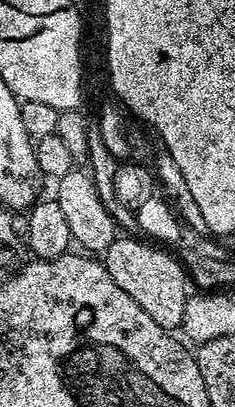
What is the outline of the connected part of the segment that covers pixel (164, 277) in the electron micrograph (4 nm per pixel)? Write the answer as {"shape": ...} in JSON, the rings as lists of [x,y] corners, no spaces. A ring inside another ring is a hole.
{"shape":[[[119,236],[104,251],[104,265],[108,276],[112,276],[112,280],[116,280],[116,284],[120,284],[120,288],[124,288],[124,292],[128,292],[128,296],[132,296],[132,300],[136,300],[136,304],[140,304],[140,308],[144,308],[144,312],[148,312],[148,316],[152,316],[152,320],[160,324],[160,328],[177,331],[185,316],[188,275],[179,259],[166,251],[169,249],[159,248],[138,238]]]}

